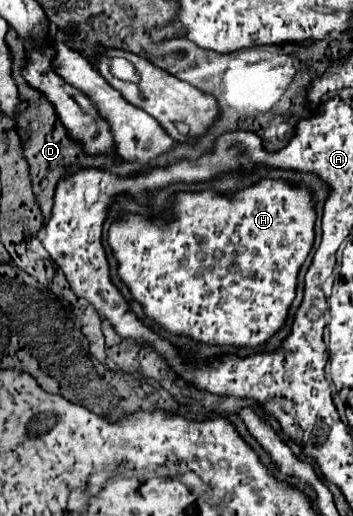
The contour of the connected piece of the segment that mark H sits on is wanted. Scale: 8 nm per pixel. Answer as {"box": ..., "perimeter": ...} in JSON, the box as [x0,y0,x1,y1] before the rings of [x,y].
{"box":[109,180,315,346],"perimeter":[[[261,180],[257,186],[245,188],[241,192],[237,192],[235,196],[227,198],[227,196],[217,196],[211,190],[205,192],[183,192],[175,196],[173,202],[173,212],[175,216],[171,216],[169,212],[165,212],[161,216],[161,220],[157,222],[147,222],[141,216],[133,216],[127,214],[123,216],[119,222],[115,222],[109,230],[109,244],[115,252],[115,258],[119,262],[119,276],[123,278],[123,282],[127,286],[131,286],[131,292],[135,296],[135,300],[145,308],[145,314],[159,322],[165,330],[173,332],[173,334],[181,334],[181,336],[191,336],[199,342],[207,342],[207,344],[219,344],[219,346],[259,346],[265,340],[269,340],[283,324],[287,318],[287,310],[295,298],[295,288],[297,288],[297,274],[301,264],[305,262],[311,246],[313,246],[313,224],[315,224],[315,210],[313,210],[313,202],[311,202],[311,194],[305,188],[293,188],[287,186],[287,182],[283,180]]]}

